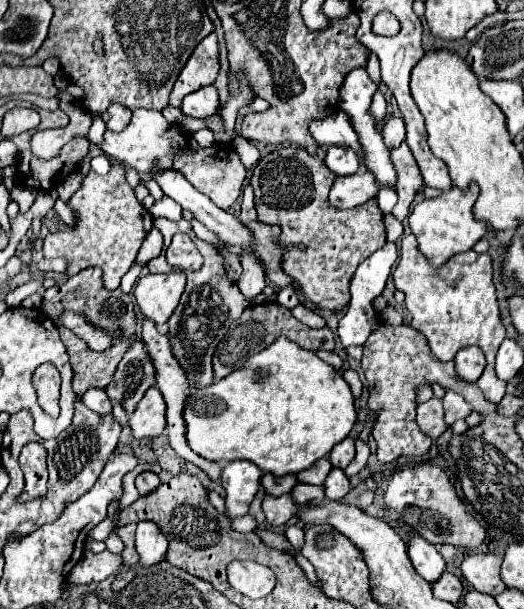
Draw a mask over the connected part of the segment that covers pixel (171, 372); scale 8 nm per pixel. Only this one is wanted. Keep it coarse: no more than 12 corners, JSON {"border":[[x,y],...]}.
{"border":[[144,319],[142,341],[156,367],[156,387],[168,407],[172,449],[220,481],[222,467],[186,443],[182,407],[188,381],[170,341]]}

